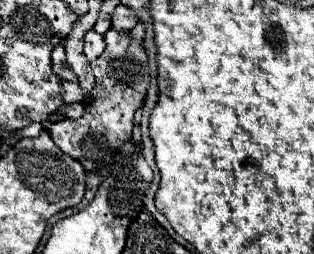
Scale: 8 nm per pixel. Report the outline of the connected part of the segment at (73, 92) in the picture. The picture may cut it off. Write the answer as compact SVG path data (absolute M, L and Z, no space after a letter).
M63 82L63 88L65 88L63 100L65 100L67 104L83 102L83 90L79 88L79 84L75 84L75 82Z

